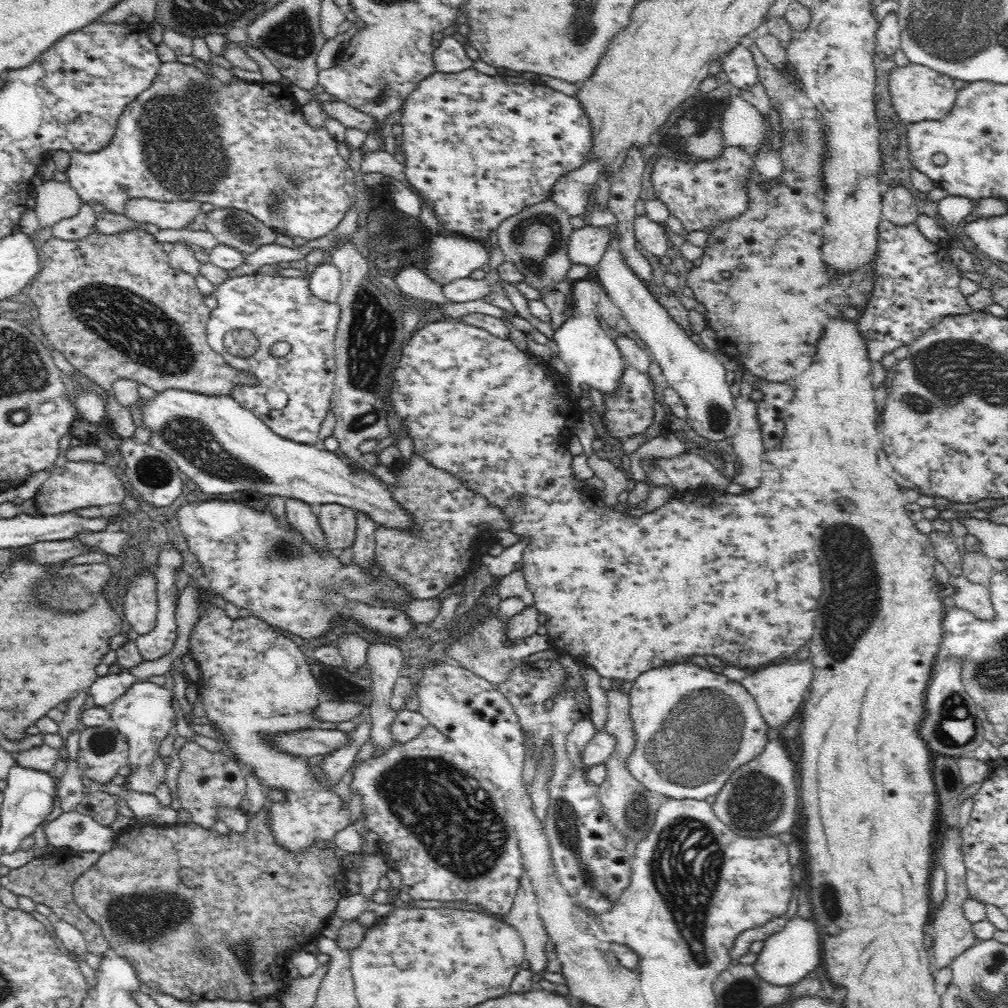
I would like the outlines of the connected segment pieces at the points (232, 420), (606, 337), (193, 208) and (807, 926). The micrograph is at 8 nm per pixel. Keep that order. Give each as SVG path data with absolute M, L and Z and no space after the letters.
M168 389L159 392L151 399L139 398L136 403L142 414L142 432L150 436L149 445L166 454L203 493L218 497L244 494L249 497L280 497L286 500L298 500L316 509L316 506L340 504L353 508L357 513L370 516L377 524L389 529L405 529L414 532L412 516L402 510L390 490L386 490L382 481L372 474L360 474L346 462L344 456L338 456L321 447L309 443L296 443L291 439L280 438L262 420L246 410L236 399L230 396L210 396L186 392L184 389Z
M591 278L575 282L568 291L573 298L574 314L568 317L560 328L552 330L551 342L554 354L565 362L569 376L572 376L572 380L576 380L578 384L588 384L604 395L614 392L620 384L626 360L608 328L602 327L597 302L603 290L599 283Z
M133 198L126 201L124 215L142 225L155 225L160 229L181 231L190 228L198 217L196 201L160 202L152 199Z
M795 915L784 932L774 934L770 936L770 940L764 941L764 948L757 956L753 968L766 983L791 989L820 967L820 951L820 934L817 924L812 923L811 919Z

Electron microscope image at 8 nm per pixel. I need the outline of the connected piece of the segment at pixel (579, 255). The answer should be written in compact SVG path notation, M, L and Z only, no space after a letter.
M586 226L582 230L574 230L568 244L569 260L592 270L600 264L611 245L611 239L611 232L607 228Z

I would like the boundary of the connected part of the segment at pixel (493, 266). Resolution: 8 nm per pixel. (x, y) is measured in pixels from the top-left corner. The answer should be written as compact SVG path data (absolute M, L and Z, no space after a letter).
M500 246L493 248L490 253L489 269L483 280L461 278L443 284L443 293L450 303L469 303L484 301L484 298L502 289L500 266L508 260Z

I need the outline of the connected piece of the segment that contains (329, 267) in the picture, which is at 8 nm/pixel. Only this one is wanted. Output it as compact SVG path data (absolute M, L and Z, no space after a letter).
M321 263L311 268L309 286L320 300L336 303L343 291L342 273L335 264Z

